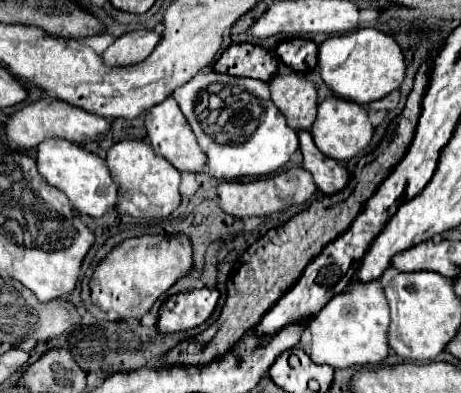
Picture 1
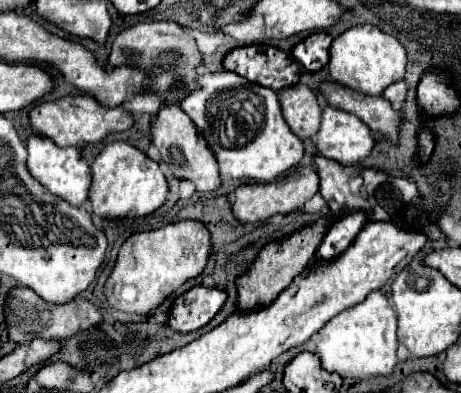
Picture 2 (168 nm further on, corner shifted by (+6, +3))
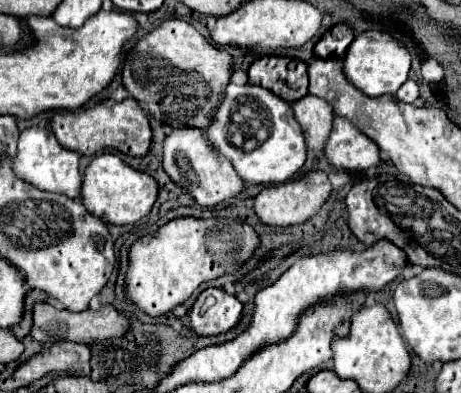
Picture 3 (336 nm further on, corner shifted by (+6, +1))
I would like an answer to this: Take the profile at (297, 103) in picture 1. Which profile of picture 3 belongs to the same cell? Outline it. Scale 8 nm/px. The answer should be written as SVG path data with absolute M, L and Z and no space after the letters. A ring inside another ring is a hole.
M307 95L291 107L295 111L297 123L303 127L307 147L321 151L333 127L333 107L325 99L319 99L315 95Z

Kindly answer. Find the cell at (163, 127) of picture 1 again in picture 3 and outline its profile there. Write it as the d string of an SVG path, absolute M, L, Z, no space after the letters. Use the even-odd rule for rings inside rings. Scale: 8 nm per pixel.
M173 129L163 147L163 169L165 173L193 195L201 207L215 207L217 203L239 195L245 189L245 181L237 175L229 159L225 159L205 137L201 129Z

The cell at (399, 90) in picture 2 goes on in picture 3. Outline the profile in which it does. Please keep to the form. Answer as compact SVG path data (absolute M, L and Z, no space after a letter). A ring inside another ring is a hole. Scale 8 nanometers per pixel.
M407 79L405 85L395 93L395 97L401 99L401 101L407 101L407 103L415 103L419 99L419 87L417 87L417 83L411 81L411 79Z

